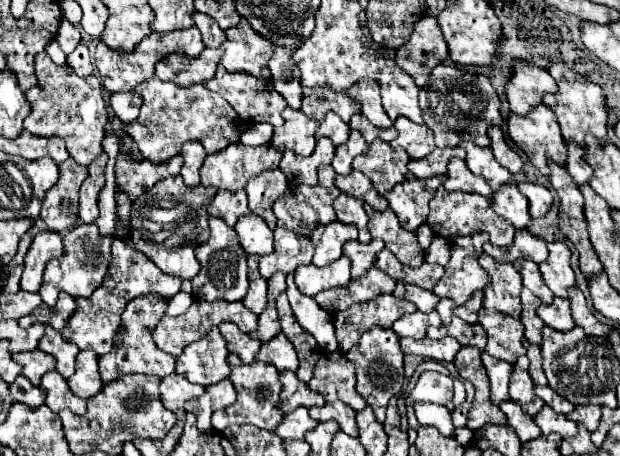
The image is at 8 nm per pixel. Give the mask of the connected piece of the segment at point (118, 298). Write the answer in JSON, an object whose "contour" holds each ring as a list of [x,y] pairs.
{"contour":[[[115,236],[105,282],[91,296],[77,298],[77,310],[61,334],[65,340],[77,344],[79,350],[93,350],[97,356],[103,356],[113,350],[113,338],[117,336],[117,330],[121,326],[121,314],[127,302],[145,294],[161,294],[161,298],[171,300],[179,290],[181,278],[161,274],[161,270],[149,258],[145,258],[145,254],[137,252],[129,242]]]}

